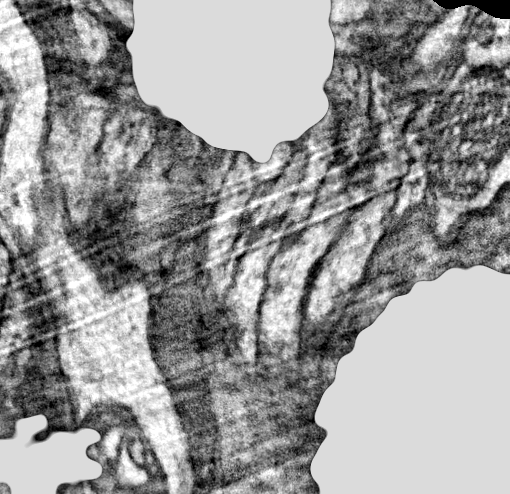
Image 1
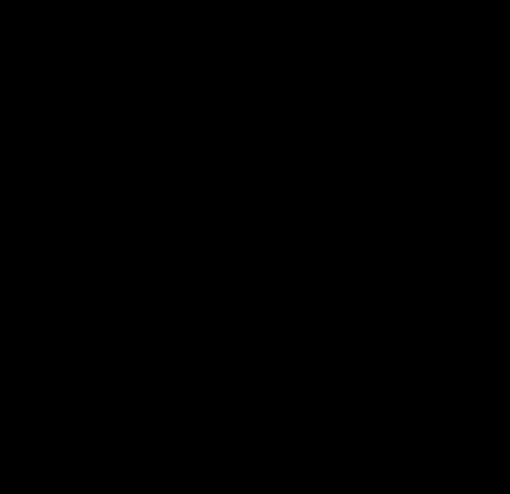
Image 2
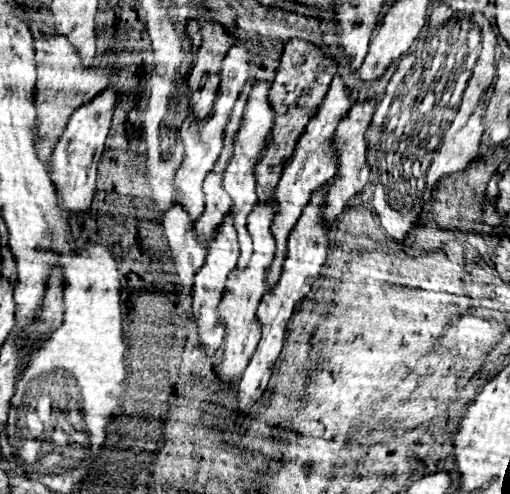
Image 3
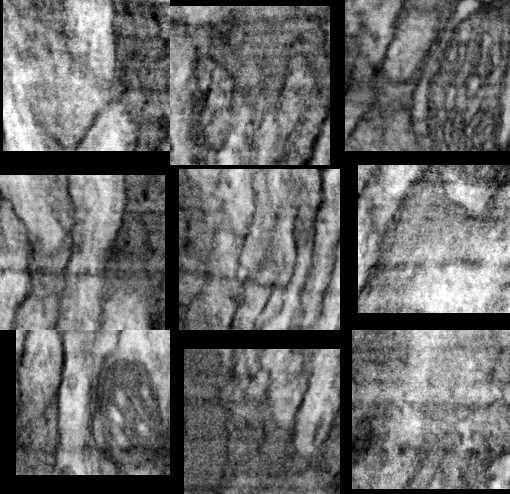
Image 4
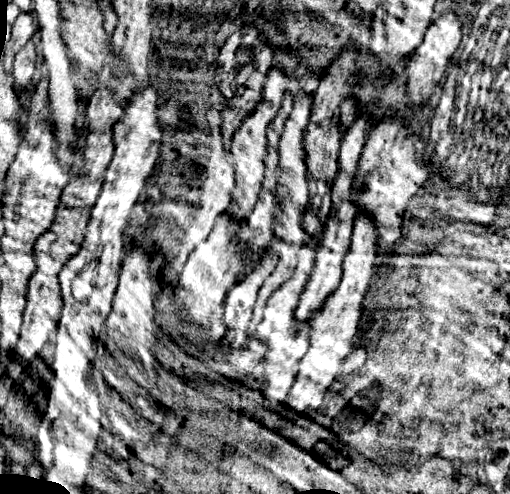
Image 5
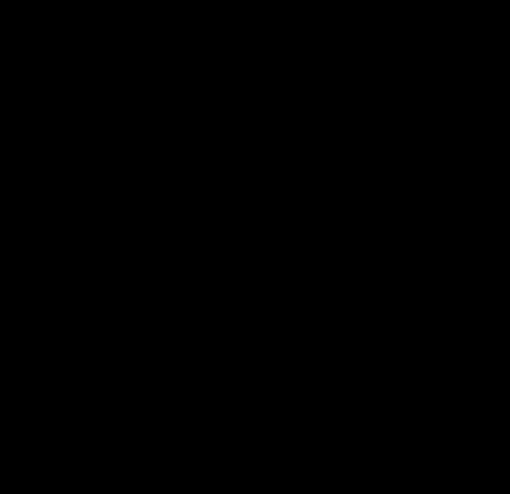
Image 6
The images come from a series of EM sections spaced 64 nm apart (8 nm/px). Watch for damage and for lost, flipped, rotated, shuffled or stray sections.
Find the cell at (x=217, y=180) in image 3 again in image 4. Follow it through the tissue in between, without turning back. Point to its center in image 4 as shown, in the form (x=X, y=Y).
(x=257, y=249)

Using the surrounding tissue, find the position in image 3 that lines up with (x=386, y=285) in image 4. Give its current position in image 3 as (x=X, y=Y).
(x=330, y=301)

